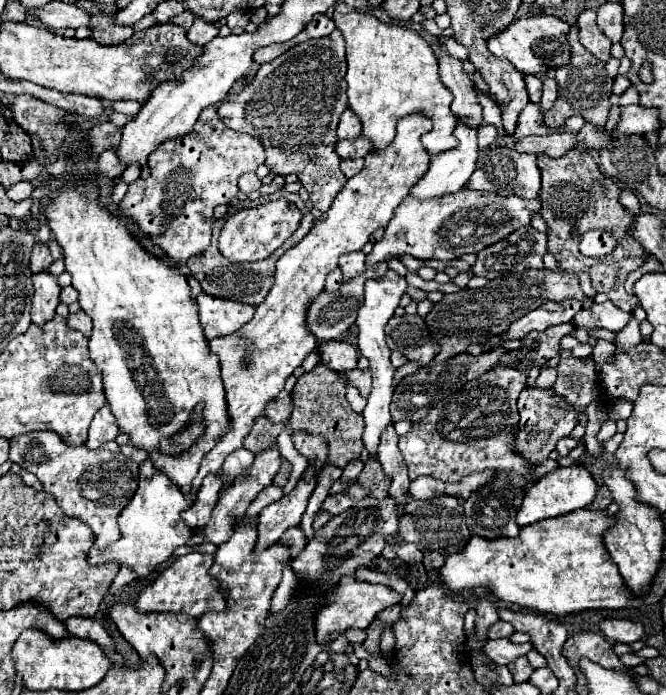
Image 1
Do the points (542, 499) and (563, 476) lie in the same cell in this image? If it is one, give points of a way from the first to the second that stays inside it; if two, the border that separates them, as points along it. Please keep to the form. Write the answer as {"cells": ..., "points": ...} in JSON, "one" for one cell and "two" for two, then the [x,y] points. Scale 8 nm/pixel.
{"cells":"one","points":[[542,489],[554,476]]}

